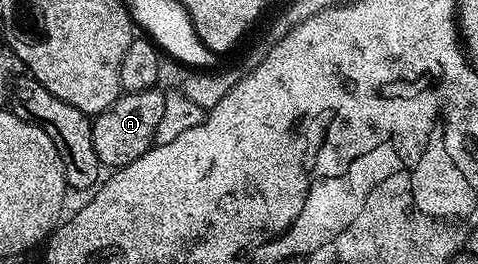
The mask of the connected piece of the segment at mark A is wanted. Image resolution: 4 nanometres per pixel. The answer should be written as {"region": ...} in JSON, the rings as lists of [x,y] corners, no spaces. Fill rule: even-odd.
{"region":[[[158,88],[123,93],[104,113],[94,114],[91,122],[93,151],[97,151],[100,166],[114,171],[141,159],[156,144],[163,116],[167,113],[167,101]]]}

